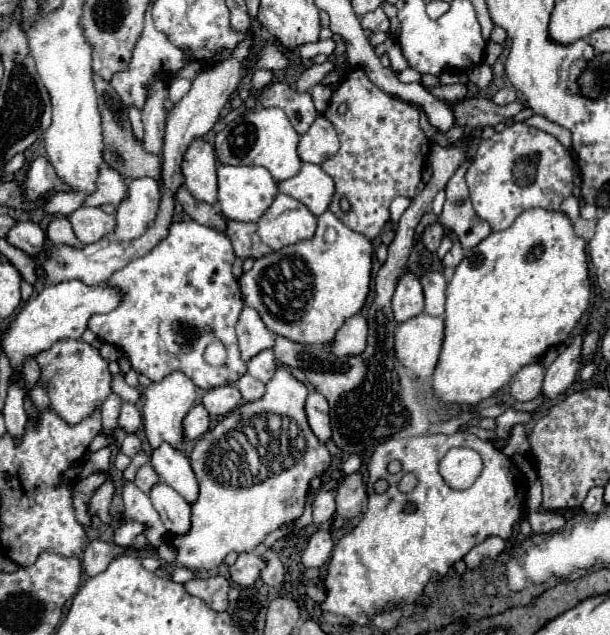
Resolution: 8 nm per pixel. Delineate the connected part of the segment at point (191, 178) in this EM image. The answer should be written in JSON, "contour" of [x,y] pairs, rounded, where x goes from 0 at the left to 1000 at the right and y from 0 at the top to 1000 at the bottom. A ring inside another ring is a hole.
{"contour":[[[320,220],[303,239],[300,277],[303,296],[316,306],[320,315],[352,321],[356,318],[356,258],[346,227]]]}

